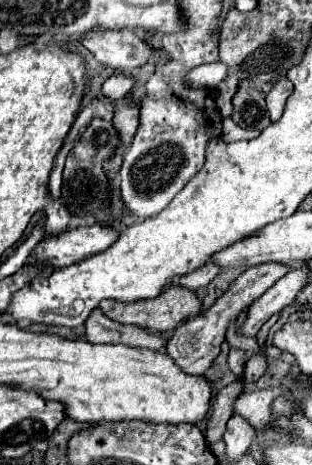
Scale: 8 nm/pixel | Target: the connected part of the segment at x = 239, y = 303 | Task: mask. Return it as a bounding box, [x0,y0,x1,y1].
[167,262,289,376]

